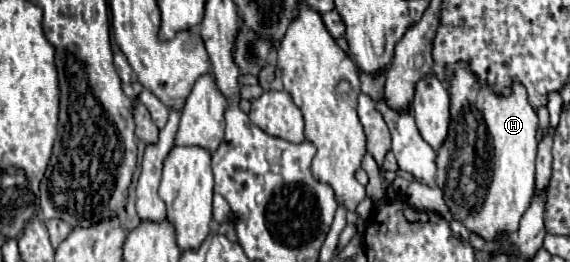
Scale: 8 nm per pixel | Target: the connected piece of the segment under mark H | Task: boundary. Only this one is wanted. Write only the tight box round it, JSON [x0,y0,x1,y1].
[438,65,538,241]

